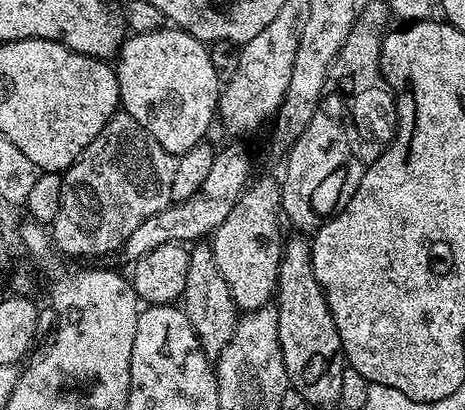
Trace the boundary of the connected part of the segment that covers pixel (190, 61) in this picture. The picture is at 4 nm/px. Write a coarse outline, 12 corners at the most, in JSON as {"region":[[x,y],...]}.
{"region":[[133,33],[115,59],[120,106],[167,153],[218,114],[223,79],[202,40]]}

